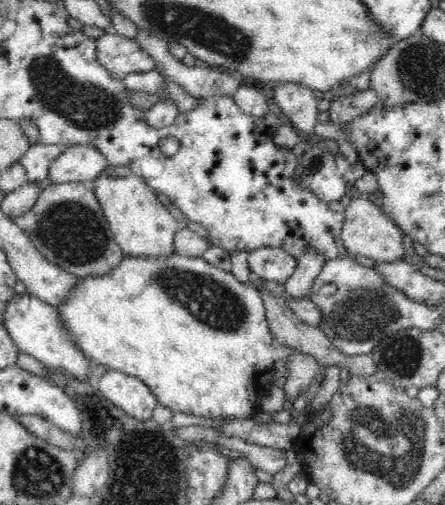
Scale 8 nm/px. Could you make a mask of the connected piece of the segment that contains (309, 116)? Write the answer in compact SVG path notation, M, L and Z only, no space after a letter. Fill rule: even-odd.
M277 83L274 86L273 99L283 112L285 118L289 118L304 137L315 132L315 126L319 122L319 95L297 83Z

